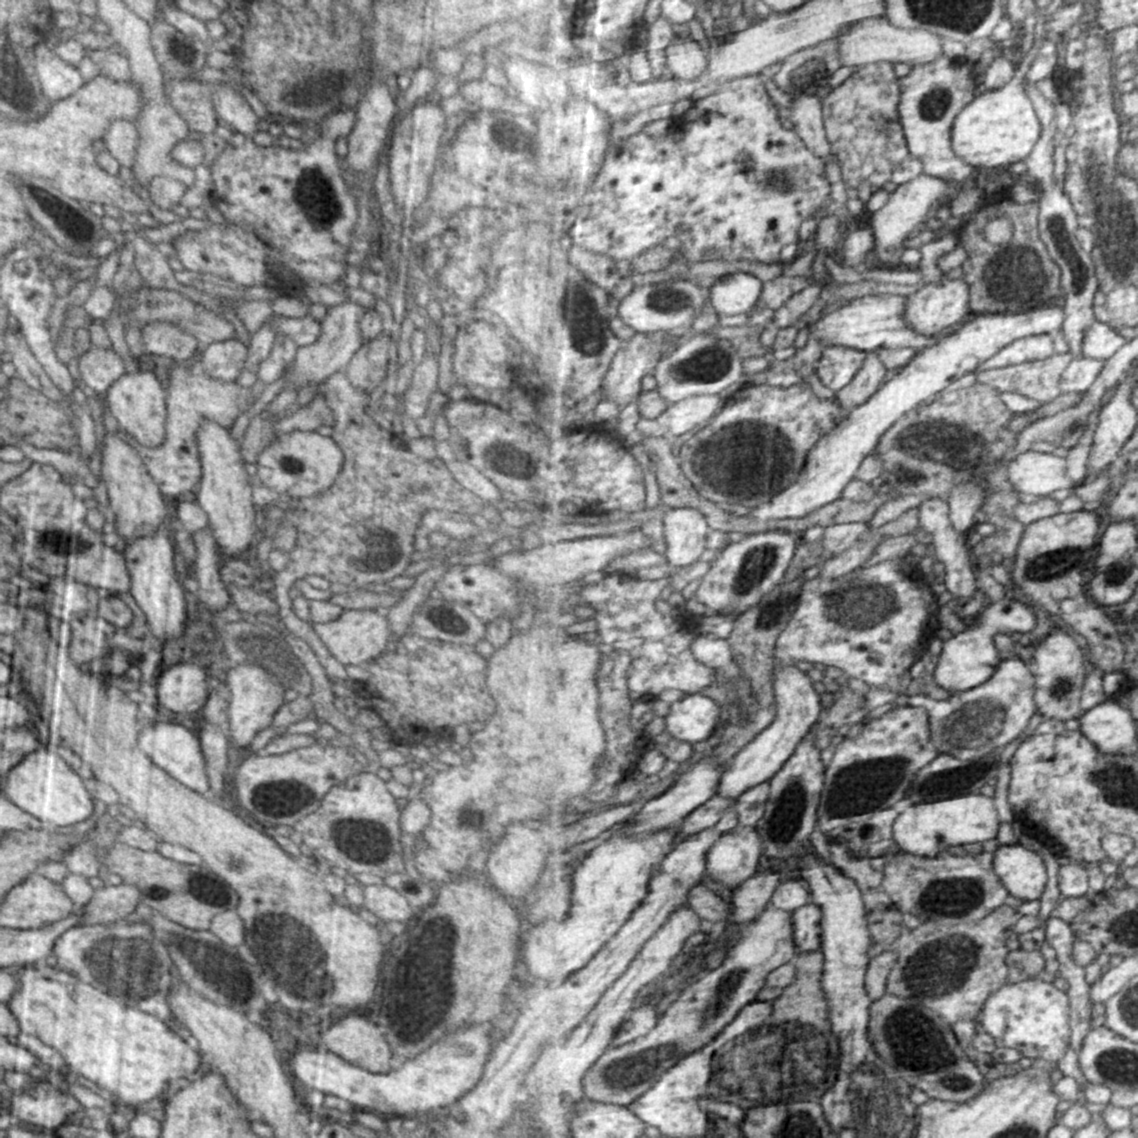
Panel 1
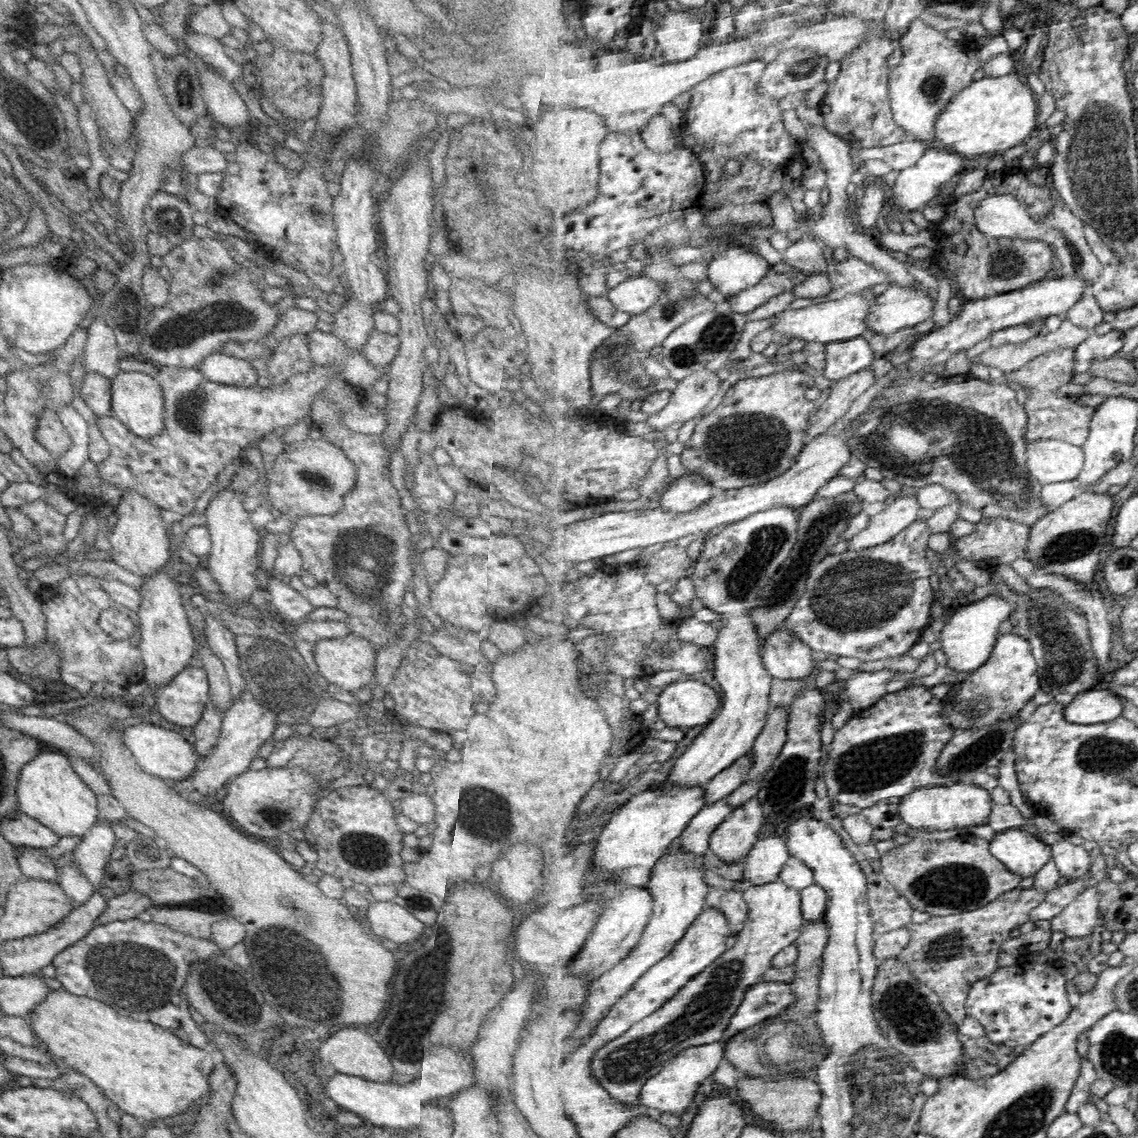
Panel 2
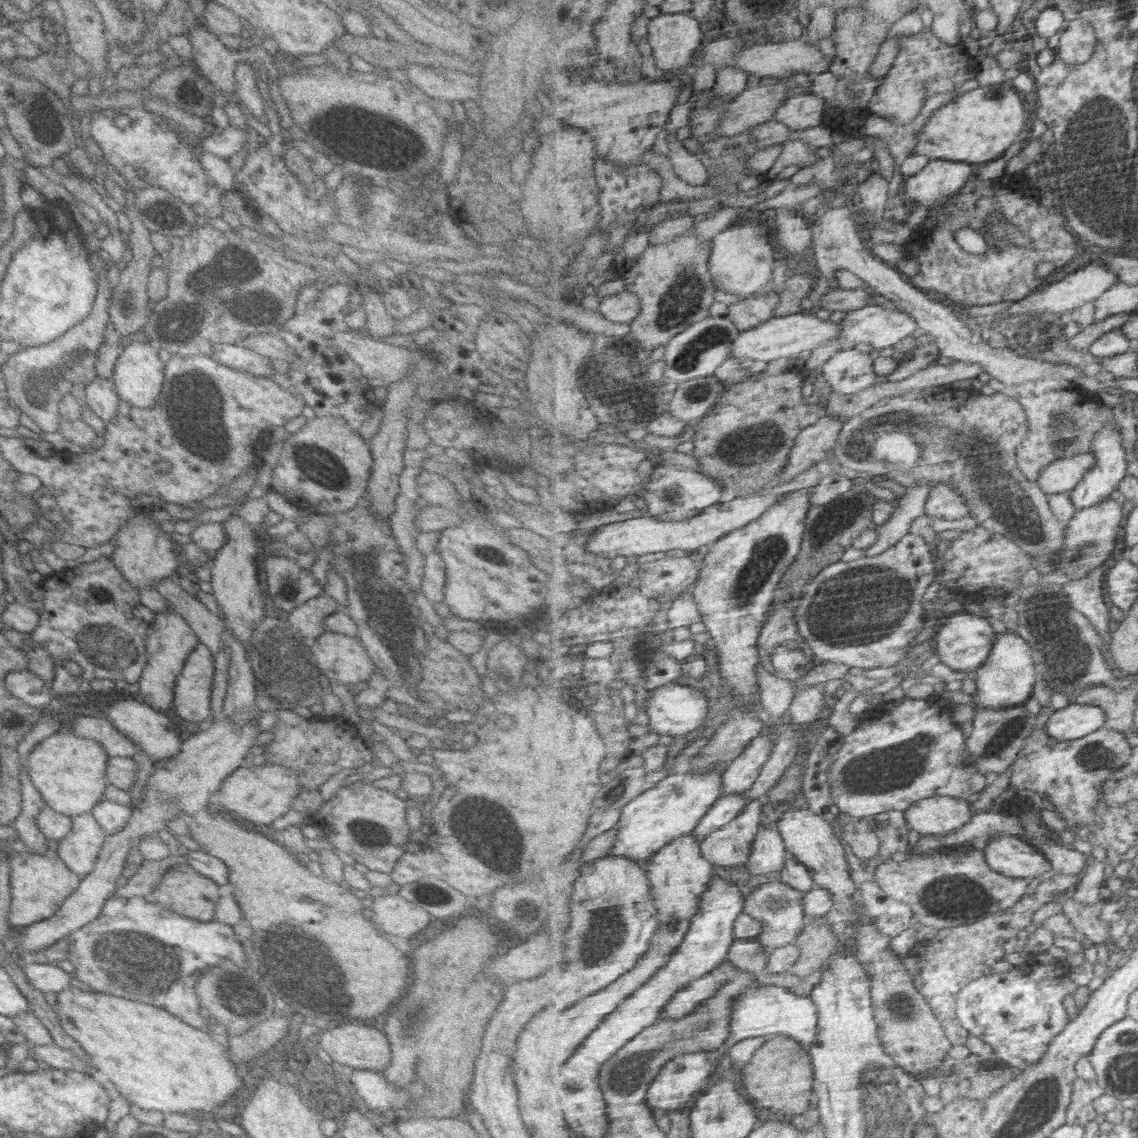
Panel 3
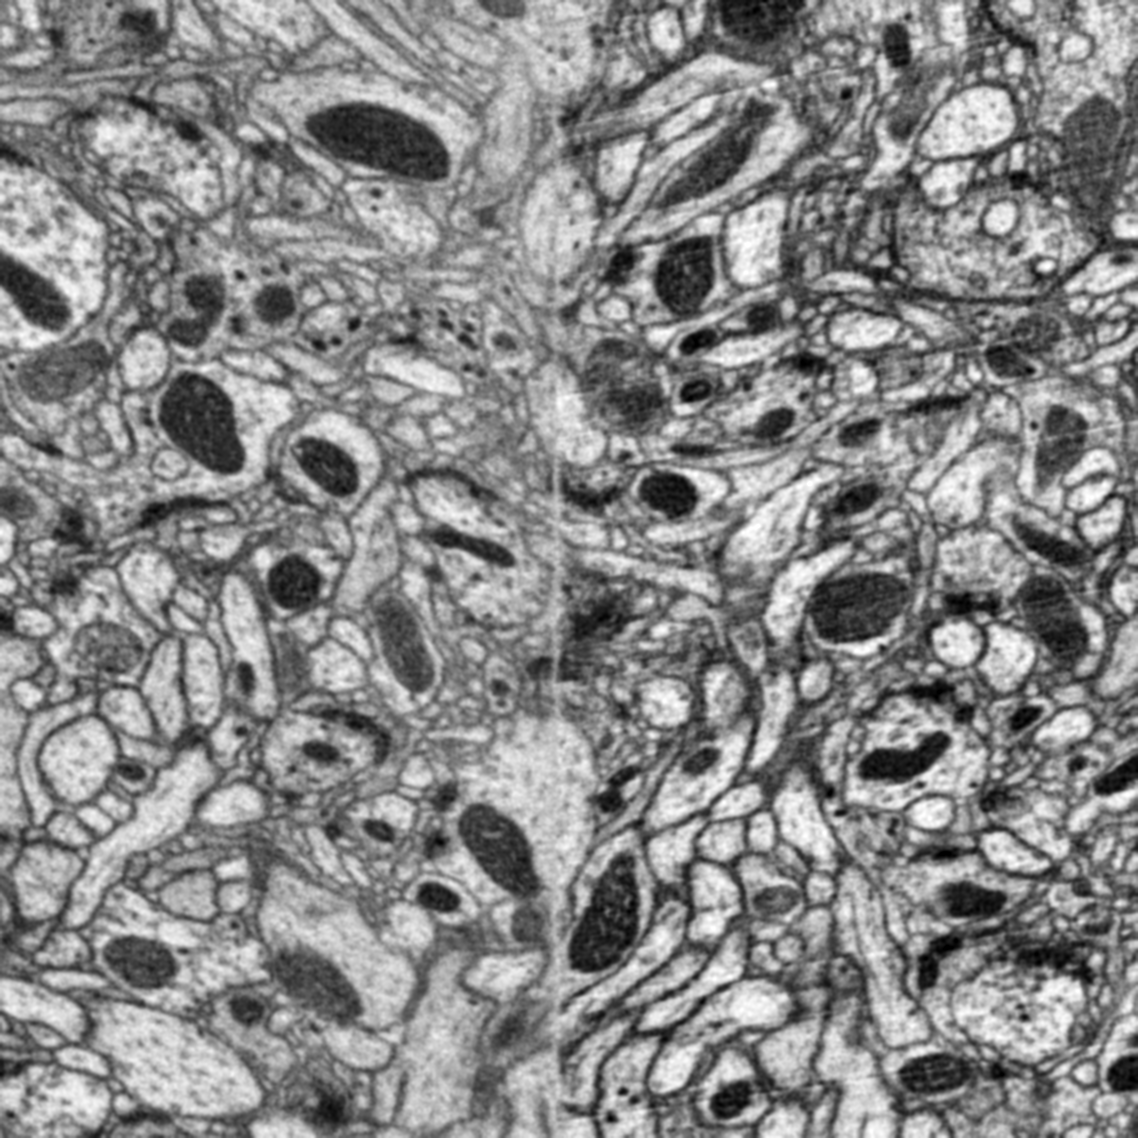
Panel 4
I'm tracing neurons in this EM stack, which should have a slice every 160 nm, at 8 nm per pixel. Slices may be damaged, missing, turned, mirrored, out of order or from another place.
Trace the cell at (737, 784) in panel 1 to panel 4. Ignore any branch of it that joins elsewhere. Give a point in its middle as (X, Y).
(788, 599)

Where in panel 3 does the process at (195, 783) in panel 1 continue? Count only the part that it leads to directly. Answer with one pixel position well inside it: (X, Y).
(151, 731)

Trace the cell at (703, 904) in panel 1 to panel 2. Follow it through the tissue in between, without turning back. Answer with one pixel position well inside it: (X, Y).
(733, 903)

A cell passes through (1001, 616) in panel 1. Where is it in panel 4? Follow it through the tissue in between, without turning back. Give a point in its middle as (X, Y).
(957, 642)

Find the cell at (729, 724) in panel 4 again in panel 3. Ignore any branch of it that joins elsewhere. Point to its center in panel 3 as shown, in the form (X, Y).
(672, 809)

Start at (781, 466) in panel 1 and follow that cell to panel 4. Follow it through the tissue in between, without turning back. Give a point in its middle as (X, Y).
(772, 409)

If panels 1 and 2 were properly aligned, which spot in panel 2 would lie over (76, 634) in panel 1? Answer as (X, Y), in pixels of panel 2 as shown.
(75, 646)

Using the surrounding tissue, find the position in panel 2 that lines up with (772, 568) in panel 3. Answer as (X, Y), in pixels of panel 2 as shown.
(773, 556)

